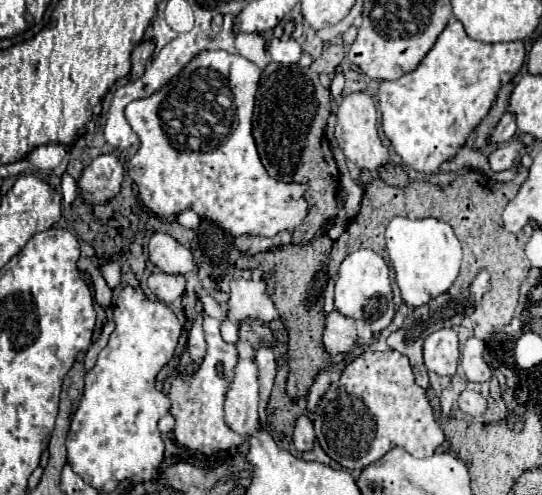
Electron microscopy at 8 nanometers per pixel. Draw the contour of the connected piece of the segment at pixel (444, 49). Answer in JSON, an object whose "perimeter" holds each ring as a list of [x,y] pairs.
{"perimeter":[[[450,19],[446,29],[436,39],[434,47],[422,59],[422,63],[404,77],[396,81],[380,81],[378,109],[382,113],[382,131],[390,139],[394,151],[402,161],[420,173],[438,173],[438,165],[452,159],[456,151],[466,143],[468,133],[486,117],[490,105],[494,103],[496,91],[514,79],[514,75],[524,65],[526,51],[522,41],[512,43],[482,43],[466,35],[460,21]]]}

